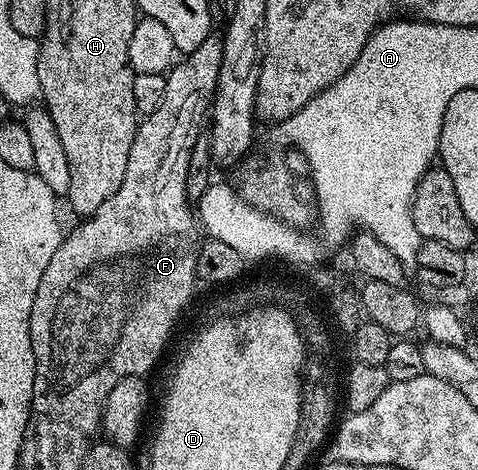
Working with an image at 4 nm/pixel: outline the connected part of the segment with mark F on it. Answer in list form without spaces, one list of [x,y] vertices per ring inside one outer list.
[[[212,34],[196,50],[185,53],[165,73],[166,85],[164,86],[164,102],[152,110],[152,114],[145,117],[139,123],[132,150],[128,154],[130,170],[127,172],[126,182],[123,184],[122,191],[117,196],[108,198],[100,210],[96,210],[90,216],[85,217],[78,225],[63,238],[57,241],[56,247],[51,254],[51,261],[41,275],[40,286],[37,287],[36,298],[33,299],[31,314],[31,346],[34,355],[34,385],[32,392],[74,392],[74,398],[80,398],[80,412],[96,412],[98,406],[105,406],[108,402],[108,394],[112,394],[112,386],[120,382],[126,376],[141,376],[142,369],[154,360],[157,355],[162,355],[159,348],[168,348],[170,341],[170,331],[176,328],[180,317],[187,311],[188,305],[195,299],[194,282],[199,279],[197,274],[197,258],[200,245],[200,224],[196,219],[195,209],[192,207],[192,200],[186,197],[186,185],[188,185],[188,166],[190,151],[197,140],[199,133],[203,131],[202,115],[208,112],[208,101],[217,86],[217,76],[220,74],[222,58],[221,39]]]

